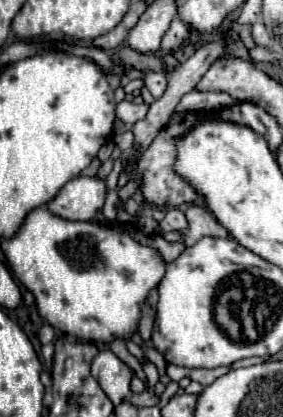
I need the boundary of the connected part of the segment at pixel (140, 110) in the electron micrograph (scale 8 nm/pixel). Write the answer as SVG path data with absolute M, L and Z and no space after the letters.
M123 100L123 102L119 102L117 104L117 118L119 120L125 120L129 126L131 124L135 124L137 120L143 120L145 118L145 114L147 114L147 104L133 104L133 102L127 102L127 100Z

